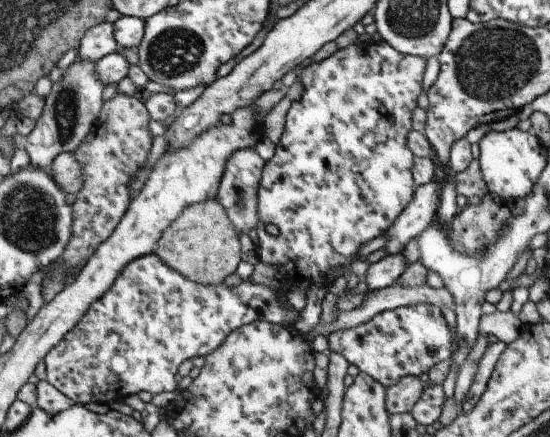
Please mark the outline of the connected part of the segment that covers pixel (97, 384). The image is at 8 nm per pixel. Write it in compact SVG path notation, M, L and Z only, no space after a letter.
M153 252L151 254L143 255L143 257L138 257L133 261L124 265L121 269L121 273L115 277L115 281L112 281L111 287L101 295L97 300L95 300L87 311L81 317L79 321L73 325L73 328L62 337L61 341L57 342L55 347L51 347L47 352L47 355L43 357L46 369L46 380L49 385L52 385L59 393L62 393L69 401L73 401L75 405L86 405L91 402L97 402L101 404L108 404L111 402L122 401L128 395L135 395L139 391L148 391L151 395L156 393L173 393L175 388L175 379L173 376L177 371L177 367L181 364L181 361L185 359L192 359L194 357L205 357L209 355L213 349L217 349L219 345L223 343L223 339L233 331L233 329L242 328L243 325L249 325L253 321L266 321L271 323L271 325L298 325L298 312L285 301L281 301L277 296L279 287L270 288L263 286L262 284L257 284L254 281L247 279L239 283L239 285L227 286L225 283L221 282L217 285L201 285L201 283L193 283L189 281L187 277L181 277L181 273L177 273L173 269L169 269L167 265L163 263Z

